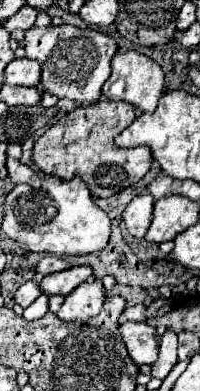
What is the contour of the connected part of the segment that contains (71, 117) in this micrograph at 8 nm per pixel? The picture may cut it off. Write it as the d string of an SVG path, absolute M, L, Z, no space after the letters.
M95 102L91 106L79 106L73 112L57 120L33 148L35 166L51 176L69 180L81 176L95 198L115 196L119 190L139 182L151 168L153 156L147 146L139 148L117 148L115 136L123 132L135 120L135 108L127 102Z

